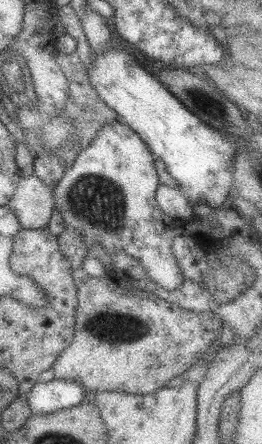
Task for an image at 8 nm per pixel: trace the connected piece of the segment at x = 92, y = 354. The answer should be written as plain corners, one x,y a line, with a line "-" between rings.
81,268
70,271
77,289
74,335
70,345
58,354
52,364
54,379
76,381
87,392
98,390
134,394
153,393
177,376
190,374
210,343
221,335
219,313
206,310
187,311
136,287
122,287
107,276
91,277

